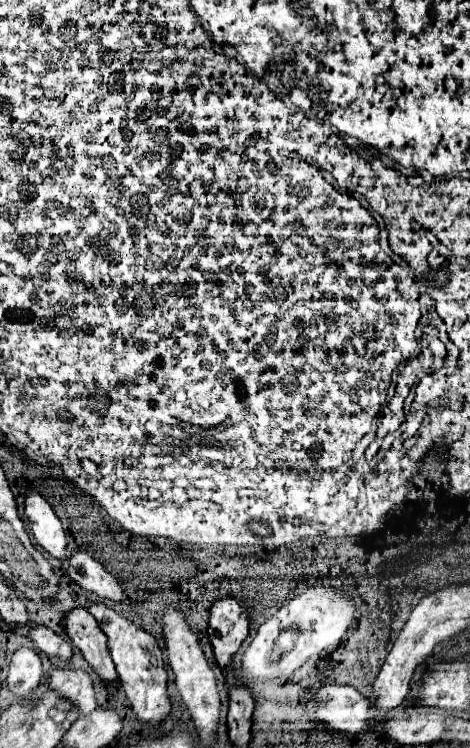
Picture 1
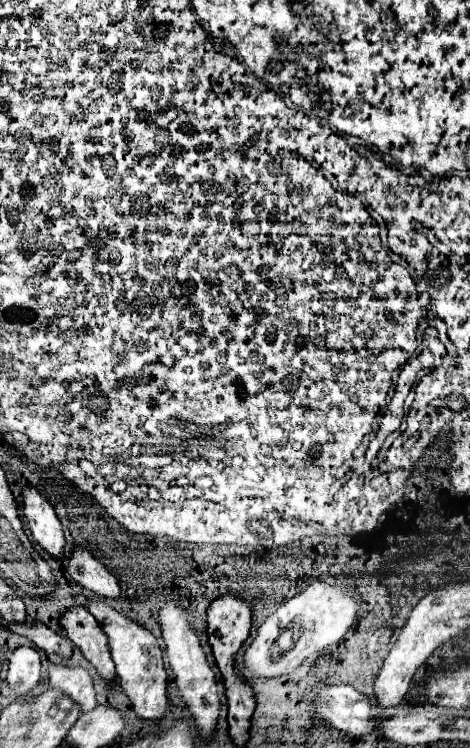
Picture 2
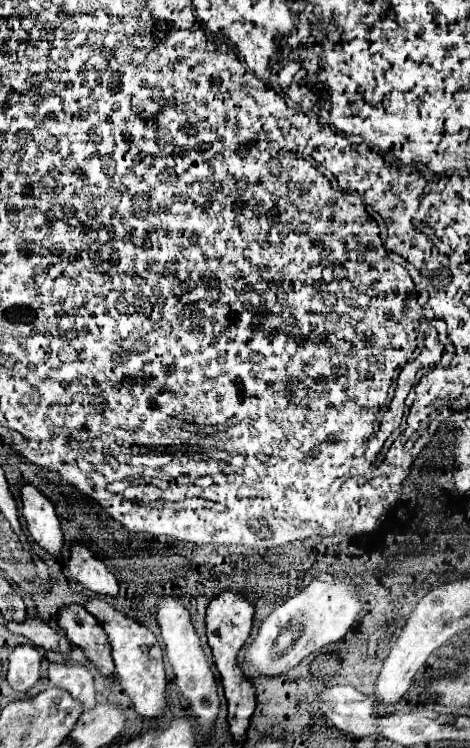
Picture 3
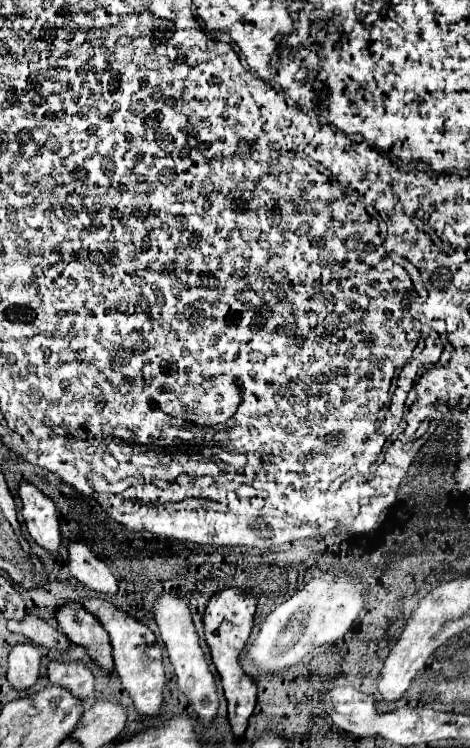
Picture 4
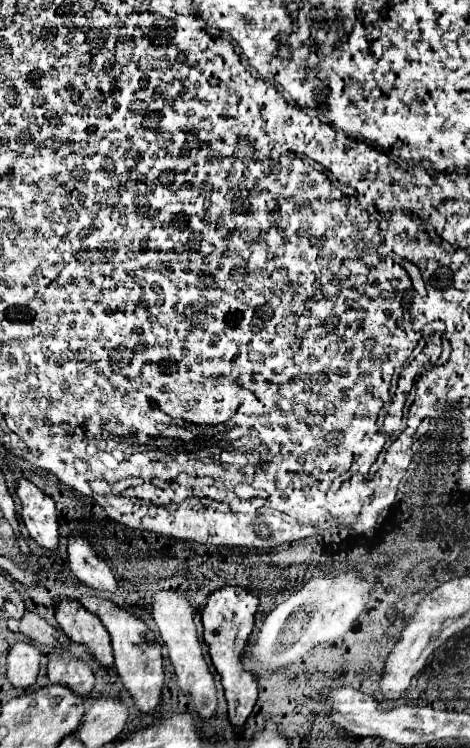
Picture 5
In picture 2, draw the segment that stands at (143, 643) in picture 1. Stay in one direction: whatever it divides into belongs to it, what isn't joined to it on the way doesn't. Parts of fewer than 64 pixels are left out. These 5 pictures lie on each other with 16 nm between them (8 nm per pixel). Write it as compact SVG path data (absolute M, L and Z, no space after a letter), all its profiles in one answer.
M90 602L88 612L98 620L100 628L108 636L108 646L112 652L112 660L116 664L120 686L130 698L136 716L150 722L160 722L170 710L170 702L166 696L166 670L164 670L162 650L158 646L158 640L146 628L124 618L106 602Z

